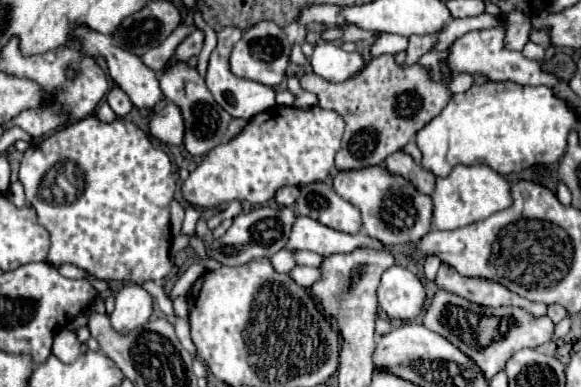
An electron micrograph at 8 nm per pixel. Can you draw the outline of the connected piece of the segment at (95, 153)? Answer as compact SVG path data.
M86 117L52 133L24 153L20 181L26 191L26 201L38 213L40 225L50 231L52 243L46 259L50 265L60 267L72 263L98 279L132 283L160 281L170 273L170 201L174 199L176 181L168 155L162 149L152 147L148 135L134 123L116 119L108 125L96 117Z

